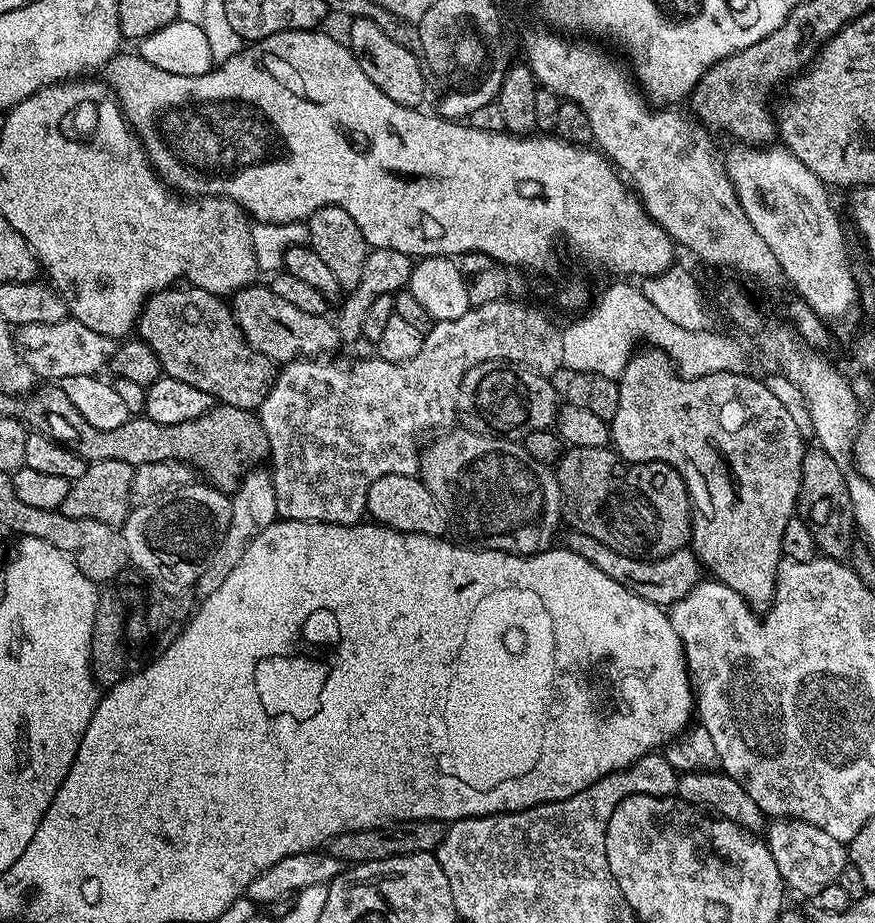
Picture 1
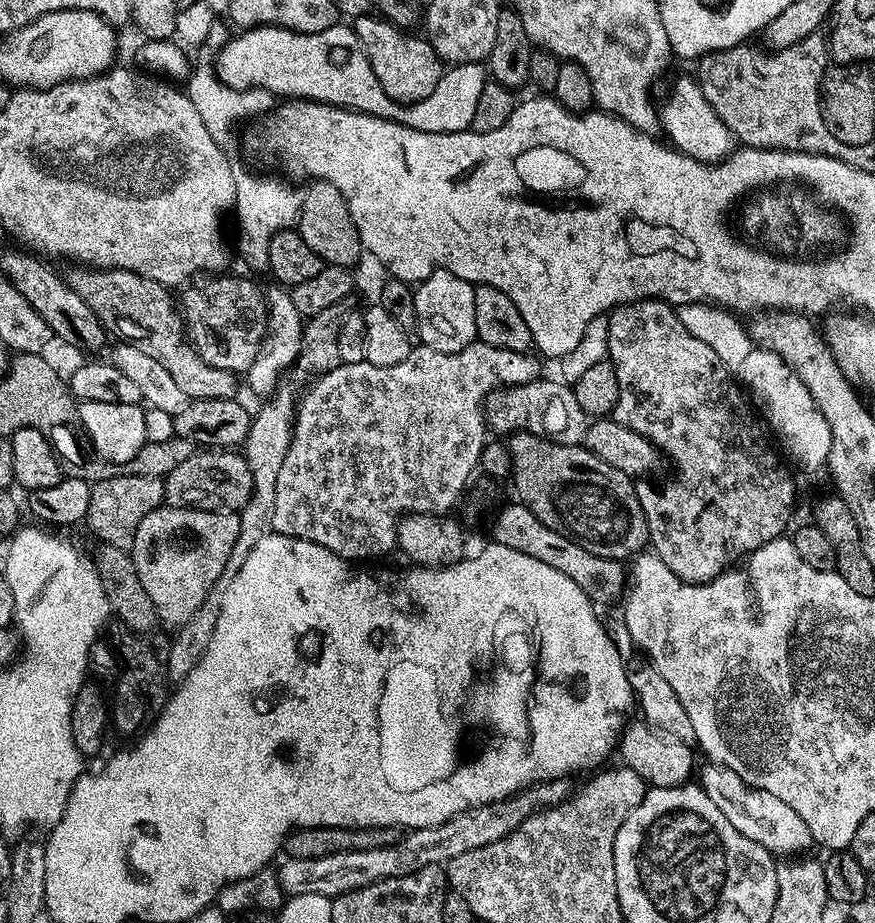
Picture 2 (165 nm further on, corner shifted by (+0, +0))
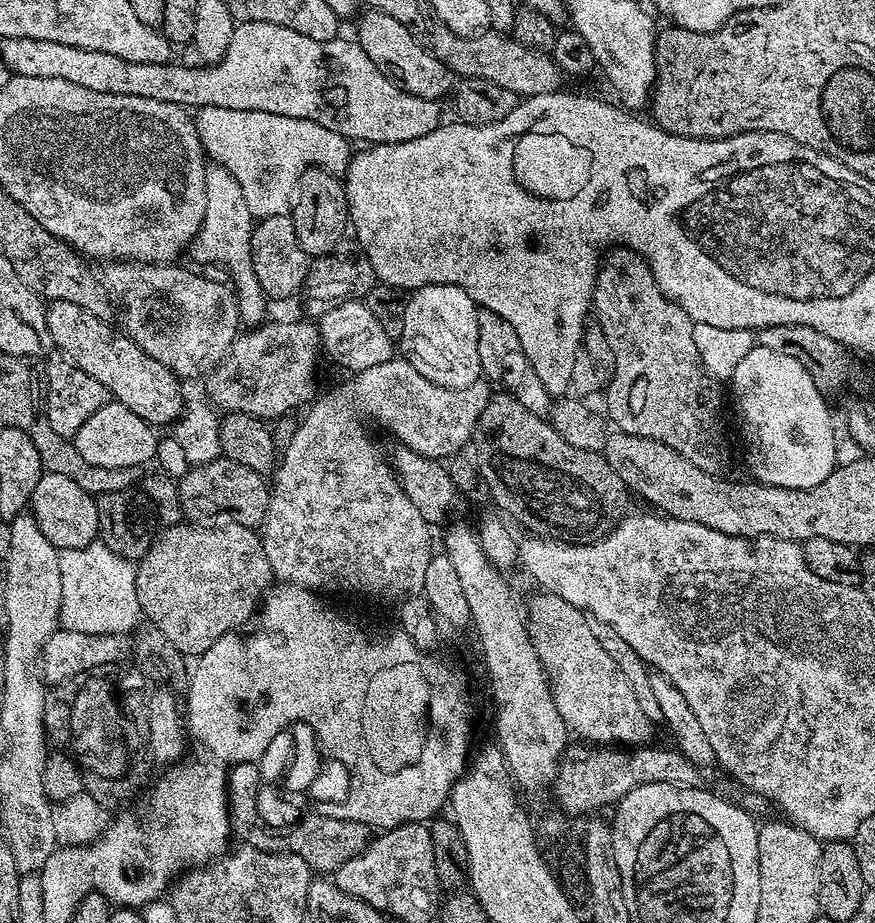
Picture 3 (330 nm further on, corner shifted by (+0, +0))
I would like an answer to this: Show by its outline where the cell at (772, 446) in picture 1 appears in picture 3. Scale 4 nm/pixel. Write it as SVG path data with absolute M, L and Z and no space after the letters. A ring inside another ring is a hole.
M616 246L603 257L592 291L592 308L595 323L602 326L602 334L606 334L610 350L614 350L616 359L612 379L606 384L607 415L620 416L619 431L654 438L670 446L670 450L676 450L693 462L694 466L701 468L704 476L718 478L720 481L757 483L761 488L768 485L779 489L792 487L792 484L769 484L765 482L764 476L757 474L755 466L750 466L750 446L748 436L742 434L740 403L726 398L725 393L724 396L720 393L721 381L715 380L704 369L698 346L694 343L694 321L686 314L686 310L682 310L682 306L674 303L658 286L654 274L648 269L648 264L640 253Z

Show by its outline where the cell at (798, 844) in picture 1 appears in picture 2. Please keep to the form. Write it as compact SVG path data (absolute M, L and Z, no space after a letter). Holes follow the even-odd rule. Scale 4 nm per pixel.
M711 762L705 763L705 765L701 774L699 771L698 782L704 793L710 798L710 802L729 819L730 826L734 827L738 834L743 834L752 842L757 842L774 856L780 854L779 857L782 858L807 853L804 851L810 846L813 847L814 841L810 828L790 806L786 805L786 802L775 797L774 794L750 787L729 768Z

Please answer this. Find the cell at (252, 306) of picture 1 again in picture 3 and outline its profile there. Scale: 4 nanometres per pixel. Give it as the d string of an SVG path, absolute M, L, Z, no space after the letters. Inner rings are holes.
M112 262L102 272L109 297L124 315L123 331L150 358L158 358L177 377L200 376L217 368L241 331L240 311L227 283L207 280L175 263Z

